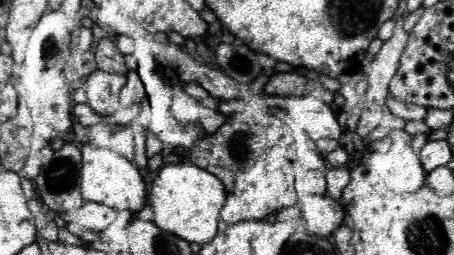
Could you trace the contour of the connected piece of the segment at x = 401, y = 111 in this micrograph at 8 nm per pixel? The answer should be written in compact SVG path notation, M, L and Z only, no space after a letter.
M388 99L388 109L390 113L394 113L396 117L402 117L406 121L424 121L426 117L426 109L420 105L412 105L412 103L400 103L398 99Z

